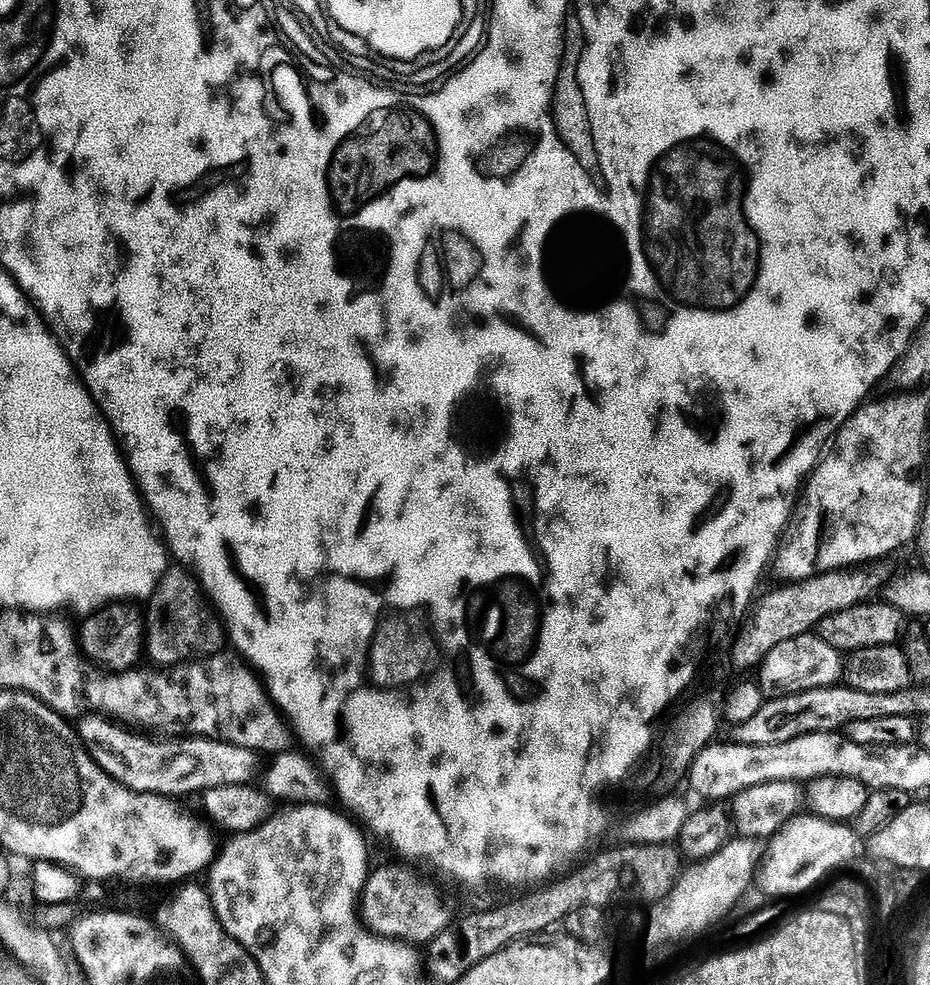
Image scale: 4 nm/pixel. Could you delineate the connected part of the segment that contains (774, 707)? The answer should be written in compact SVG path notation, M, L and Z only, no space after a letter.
M849 686L815 688L796 692L793 696L765 699L764 705L752 718L731 729L731 739L746 746L777 746L779 743L790 742L791 739L802 738L803 735L839 733L841 729L838 722L844 718L840 716L840 710L844 710L844 698L846 702L858 702L858 698L854 698L854 688Z

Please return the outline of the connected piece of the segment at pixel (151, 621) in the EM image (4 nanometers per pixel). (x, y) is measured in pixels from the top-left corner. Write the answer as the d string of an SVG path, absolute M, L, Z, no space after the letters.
M170 566L166 569L148 606L146 656L155 665L175 666L193 658L207 658L225 651L226 625L208 599L199 579L187 567Z

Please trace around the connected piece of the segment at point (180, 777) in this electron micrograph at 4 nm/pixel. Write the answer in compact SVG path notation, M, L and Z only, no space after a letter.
M100 716L80 726L81 739L92 757L120 784L135 792L157 793L169 798L202 794L224 785L250 784L258 768L259 755L224 741L204 737L176 740L146 740L140 734Z

